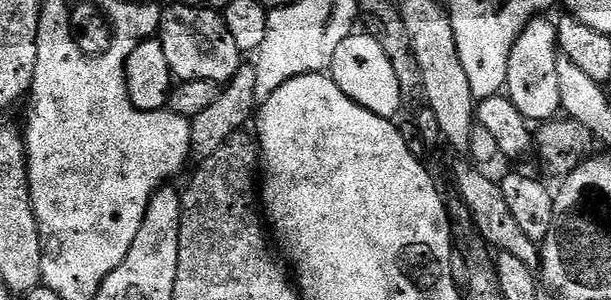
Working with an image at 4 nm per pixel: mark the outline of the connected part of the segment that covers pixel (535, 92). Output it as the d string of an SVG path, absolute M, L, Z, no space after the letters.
M537 17L524 26L510 49L506 96L527 121L539 125L561 114L558 93L558 44L556 24L548 17Z

